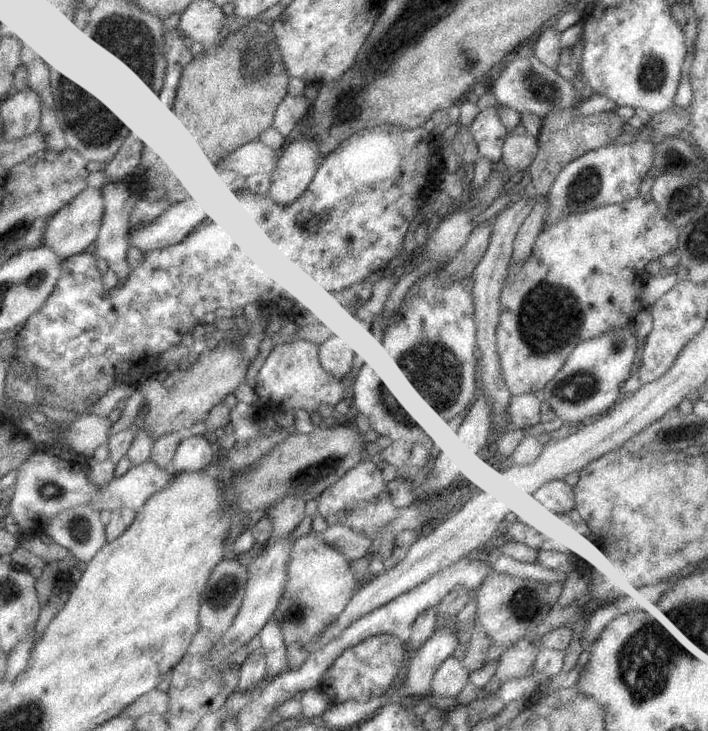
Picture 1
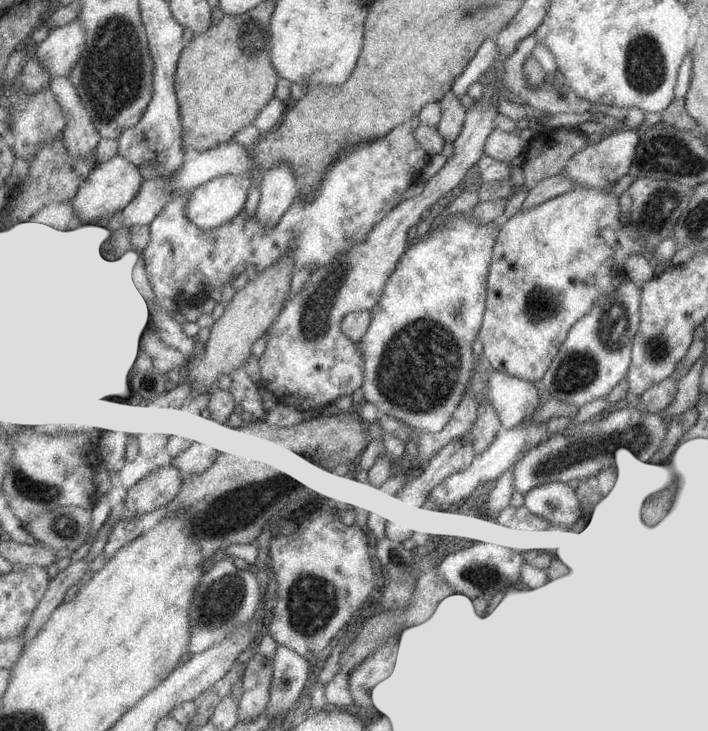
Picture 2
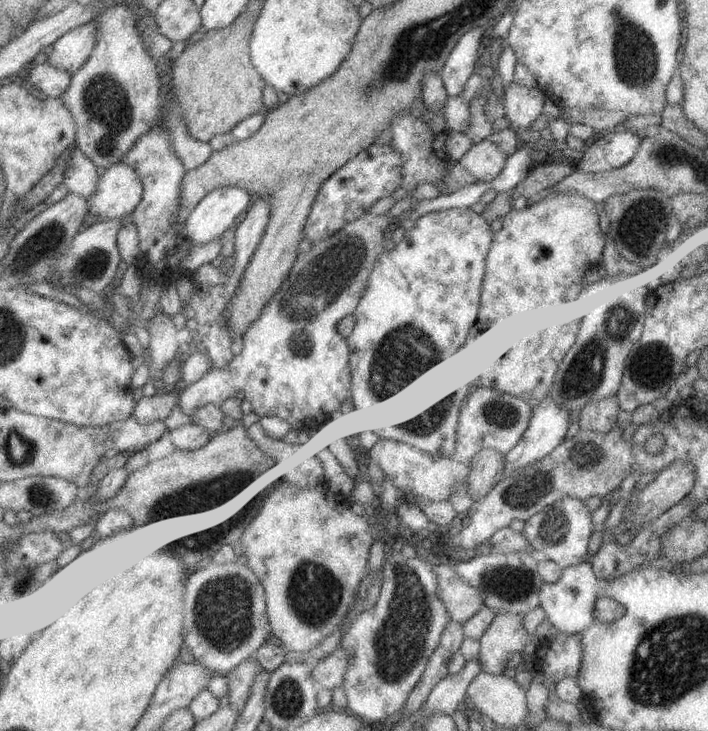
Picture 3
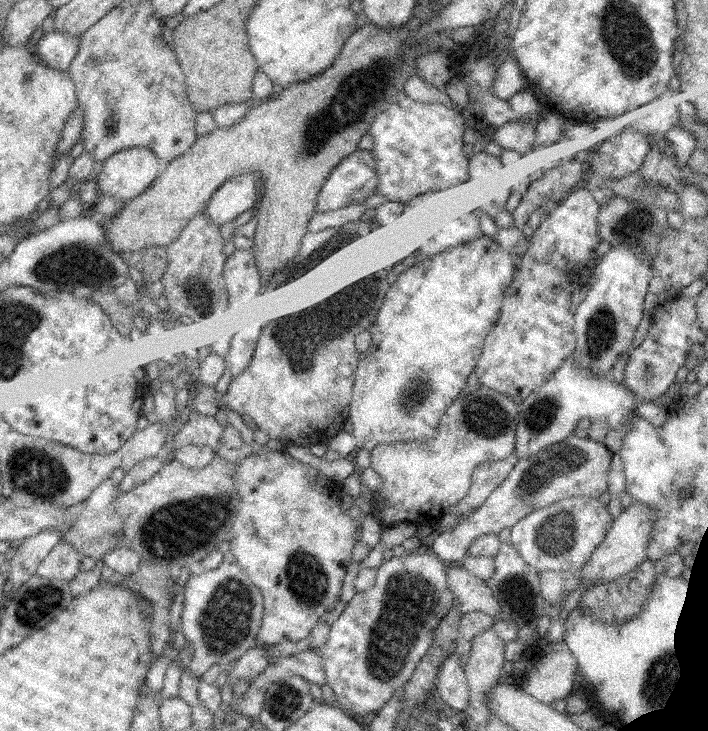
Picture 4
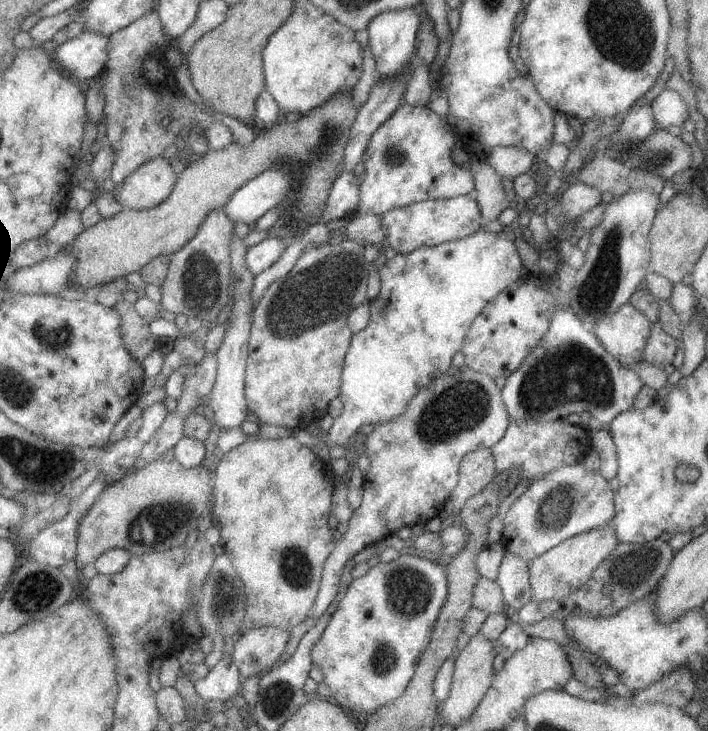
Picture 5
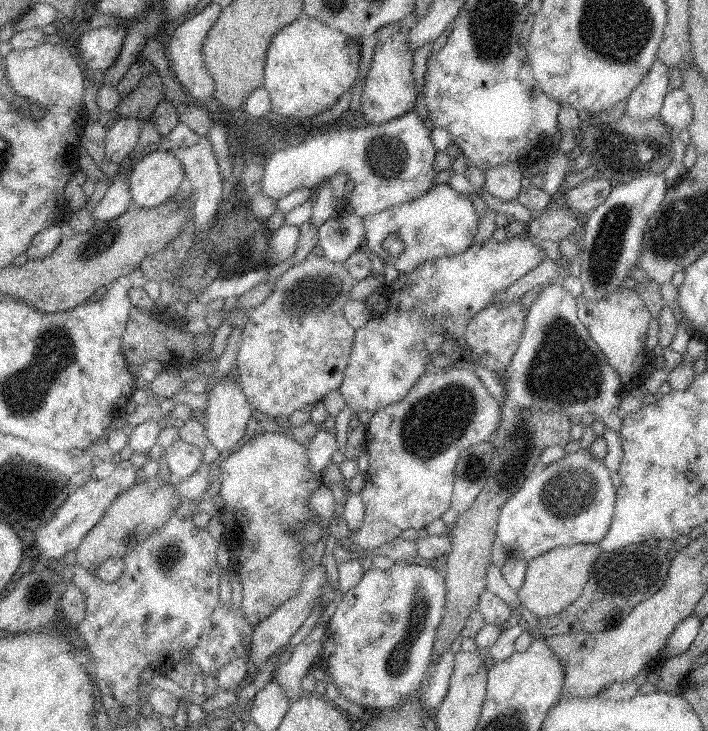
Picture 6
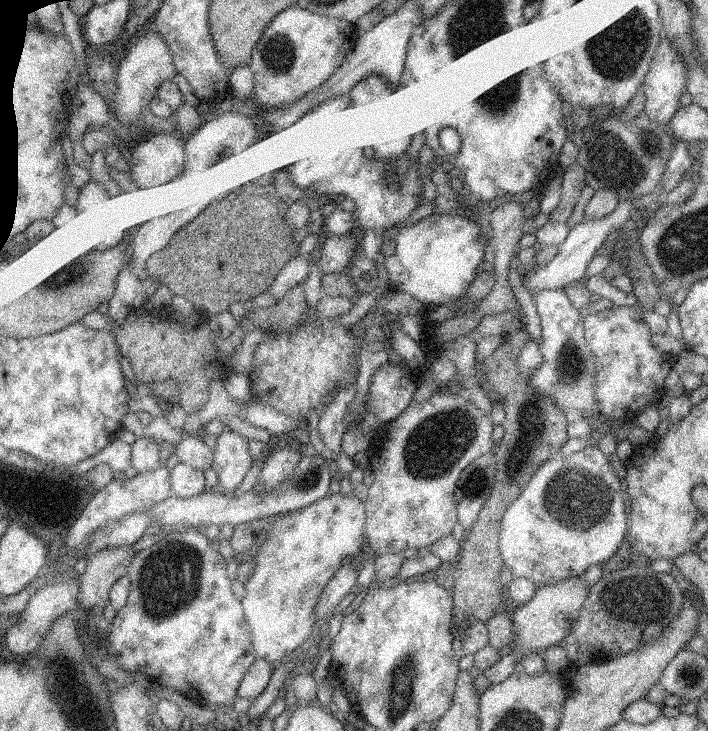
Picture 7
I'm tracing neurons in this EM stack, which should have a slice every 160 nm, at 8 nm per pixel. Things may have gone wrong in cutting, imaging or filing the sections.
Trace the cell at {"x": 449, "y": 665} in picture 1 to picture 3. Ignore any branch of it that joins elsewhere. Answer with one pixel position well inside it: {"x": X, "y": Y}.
{"x": 502, "y": 699}

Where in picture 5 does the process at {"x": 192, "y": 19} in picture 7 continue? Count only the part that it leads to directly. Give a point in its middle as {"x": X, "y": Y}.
{"x": 211, "y": 13}

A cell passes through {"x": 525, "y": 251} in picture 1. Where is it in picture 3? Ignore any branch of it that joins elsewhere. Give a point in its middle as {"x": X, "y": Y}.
{"x": 666, "y": 162}

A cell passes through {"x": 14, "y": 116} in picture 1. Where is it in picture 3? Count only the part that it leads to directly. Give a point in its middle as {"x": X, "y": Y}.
{"x": 71, "y": 53}

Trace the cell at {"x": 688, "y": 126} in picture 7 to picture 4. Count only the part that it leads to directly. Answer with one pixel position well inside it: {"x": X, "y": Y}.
{"x": 664, "y": 116}

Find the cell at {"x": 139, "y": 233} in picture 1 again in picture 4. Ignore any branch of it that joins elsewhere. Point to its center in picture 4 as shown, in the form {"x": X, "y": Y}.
{"x": 239, "y": 195}

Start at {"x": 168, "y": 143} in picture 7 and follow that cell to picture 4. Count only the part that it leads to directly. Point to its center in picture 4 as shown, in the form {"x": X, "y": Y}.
{"x": 126, "y": 175}

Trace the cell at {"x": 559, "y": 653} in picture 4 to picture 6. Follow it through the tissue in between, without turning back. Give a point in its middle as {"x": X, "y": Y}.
{"x": 521, "y": 689}

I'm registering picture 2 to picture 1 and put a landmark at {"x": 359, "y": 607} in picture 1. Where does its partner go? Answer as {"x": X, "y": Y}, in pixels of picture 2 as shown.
{"x": 375, "y": 597}

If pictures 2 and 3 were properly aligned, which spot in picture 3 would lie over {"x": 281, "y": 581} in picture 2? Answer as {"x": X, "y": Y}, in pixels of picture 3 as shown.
{"x": 286, "y": 577}

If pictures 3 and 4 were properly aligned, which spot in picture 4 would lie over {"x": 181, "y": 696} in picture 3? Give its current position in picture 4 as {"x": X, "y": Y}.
{"x": 178, "y": 693}

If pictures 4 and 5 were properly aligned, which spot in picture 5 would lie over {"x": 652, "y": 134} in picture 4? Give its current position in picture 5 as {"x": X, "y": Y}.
{"x": 651, "y": 132}

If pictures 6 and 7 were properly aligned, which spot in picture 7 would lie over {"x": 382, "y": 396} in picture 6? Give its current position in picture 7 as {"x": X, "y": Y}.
{"x": 391, "y": 414}

